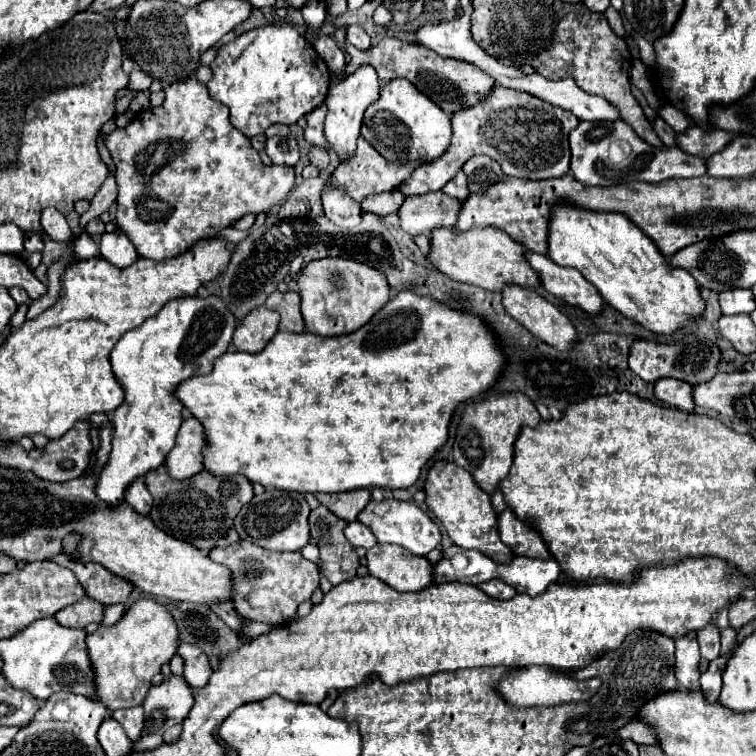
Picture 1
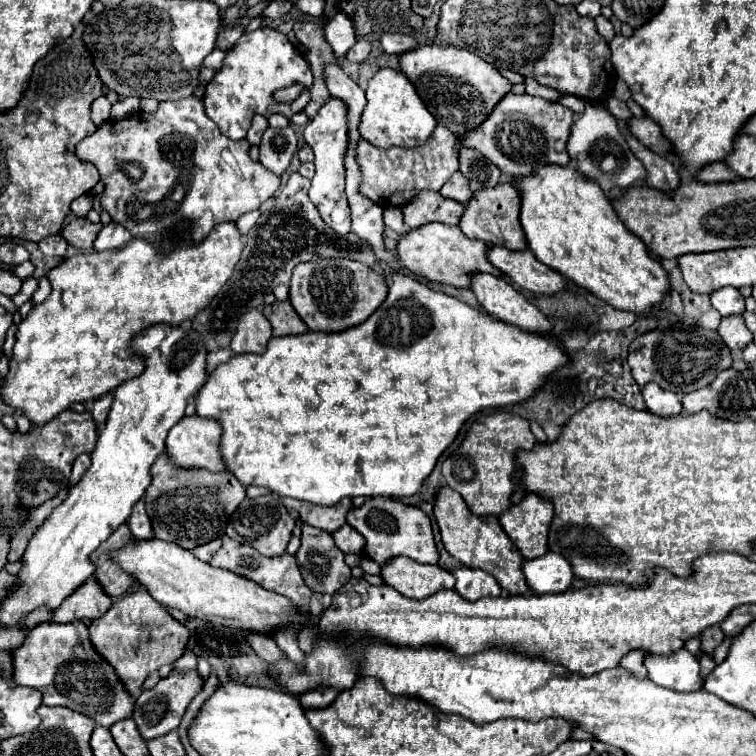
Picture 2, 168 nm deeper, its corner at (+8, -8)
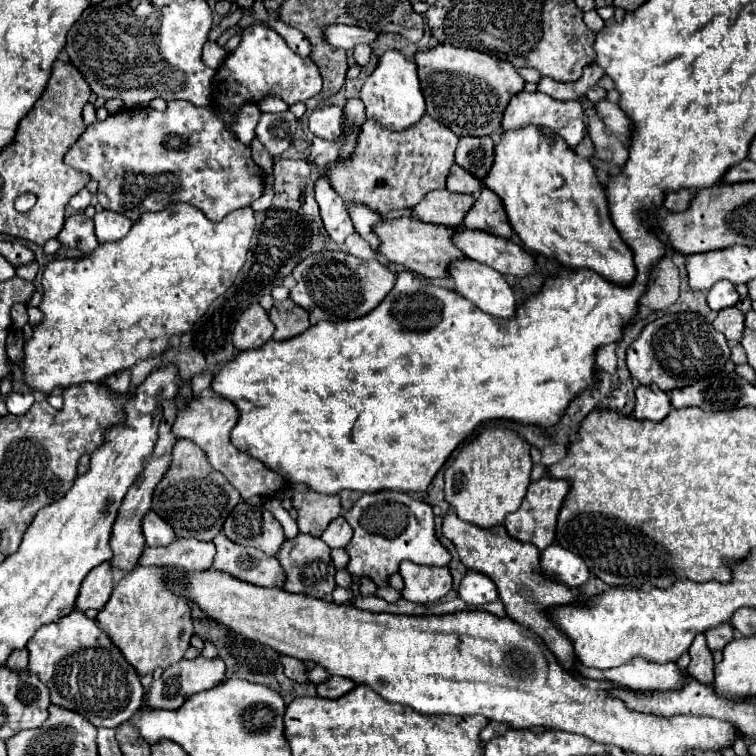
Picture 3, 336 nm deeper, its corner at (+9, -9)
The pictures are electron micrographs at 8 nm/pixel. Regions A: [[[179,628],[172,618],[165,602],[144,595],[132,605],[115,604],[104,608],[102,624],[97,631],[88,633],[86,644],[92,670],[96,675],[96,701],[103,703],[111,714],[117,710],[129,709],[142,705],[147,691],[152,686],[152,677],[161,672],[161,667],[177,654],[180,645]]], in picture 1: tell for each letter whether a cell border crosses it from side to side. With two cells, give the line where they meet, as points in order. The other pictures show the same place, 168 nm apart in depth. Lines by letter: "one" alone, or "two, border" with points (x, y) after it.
A: two, border (126, 606), (122, 616), (114, 625), (101, 625)

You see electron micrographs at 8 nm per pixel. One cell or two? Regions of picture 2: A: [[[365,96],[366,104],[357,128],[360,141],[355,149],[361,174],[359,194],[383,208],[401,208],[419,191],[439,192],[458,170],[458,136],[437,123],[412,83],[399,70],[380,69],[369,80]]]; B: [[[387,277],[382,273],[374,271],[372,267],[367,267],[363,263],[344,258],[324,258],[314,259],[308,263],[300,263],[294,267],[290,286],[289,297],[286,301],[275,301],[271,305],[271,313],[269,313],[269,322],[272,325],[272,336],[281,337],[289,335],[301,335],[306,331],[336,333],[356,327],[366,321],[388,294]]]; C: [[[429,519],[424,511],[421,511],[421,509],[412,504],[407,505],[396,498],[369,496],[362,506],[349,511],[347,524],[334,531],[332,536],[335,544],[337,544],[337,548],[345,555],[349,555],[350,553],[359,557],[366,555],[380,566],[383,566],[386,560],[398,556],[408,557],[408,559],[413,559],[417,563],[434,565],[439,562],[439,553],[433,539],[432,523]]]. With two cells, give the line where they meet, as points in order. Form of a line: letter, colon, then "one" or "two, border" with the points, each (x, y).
A: two, border (437, 123), (429, 140), (415, 149), (396, 146), (379, 149), (364, 138), (360, 139)
B: two, border (289, 300), (292, 308), (308, 329)
C: two, border (347, 524), (350, 524), (364, 539), (364, 554)

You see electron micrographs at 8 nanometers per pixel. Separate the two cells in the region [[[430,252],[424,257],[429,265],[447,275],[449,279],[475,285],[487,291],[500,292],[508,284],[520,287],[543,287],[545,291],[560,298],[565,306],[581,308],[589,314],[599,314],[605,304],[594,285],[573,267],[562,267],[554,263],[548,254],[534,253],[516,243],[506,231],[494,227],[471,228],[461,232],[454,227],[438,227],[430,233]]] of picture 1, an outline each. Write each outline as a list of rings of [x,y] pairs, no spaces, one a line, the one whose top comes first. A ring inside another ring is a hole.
[[[490,226],[471,228],[466,232],[455,230],[454,227],[438,227],[429,236],[430,252],[424,259],[449,279],[496,292],[508,284],[532,289],[540,286],[537,271],[525,261],[526,247],[511,239],[506,231]]]
[[[524,252],[525,261],[537,271],[540,286],[560,298],[565,306],[581,308],[589,314],[599,314],[605,304],[594,285],[573,267],[562,267],[554,263],[548,254]]]

